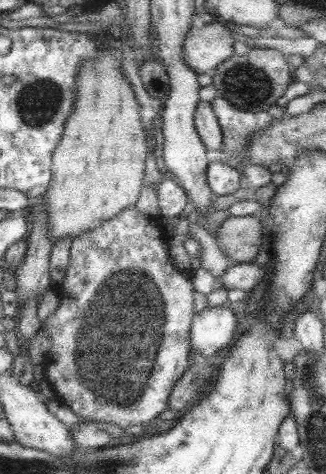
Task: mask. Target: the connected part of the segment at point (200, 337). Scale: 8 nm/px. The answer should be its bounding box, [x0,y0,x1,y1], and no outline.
[188,305,235,358]

